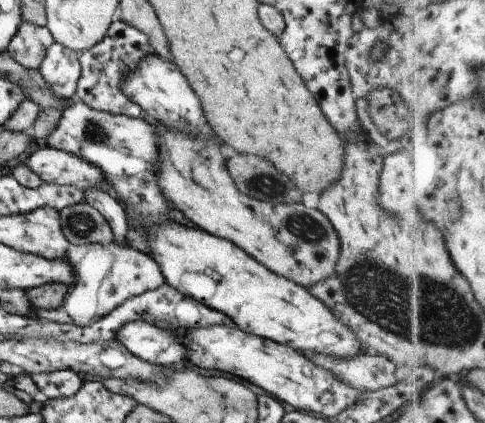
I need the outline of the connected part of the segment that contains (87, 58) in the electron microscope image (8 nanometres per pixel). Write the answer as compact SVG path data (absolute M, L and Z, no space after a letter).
M115 18L108 29L107 35L91 49L79 55L81 77L76 89L77 98L91 109L115 115L126 115L132 118L144 117L142 109L124 96L120 81L131 70L136 68L142 57L155 54L156 51L149 43L149 38L127 22Z

